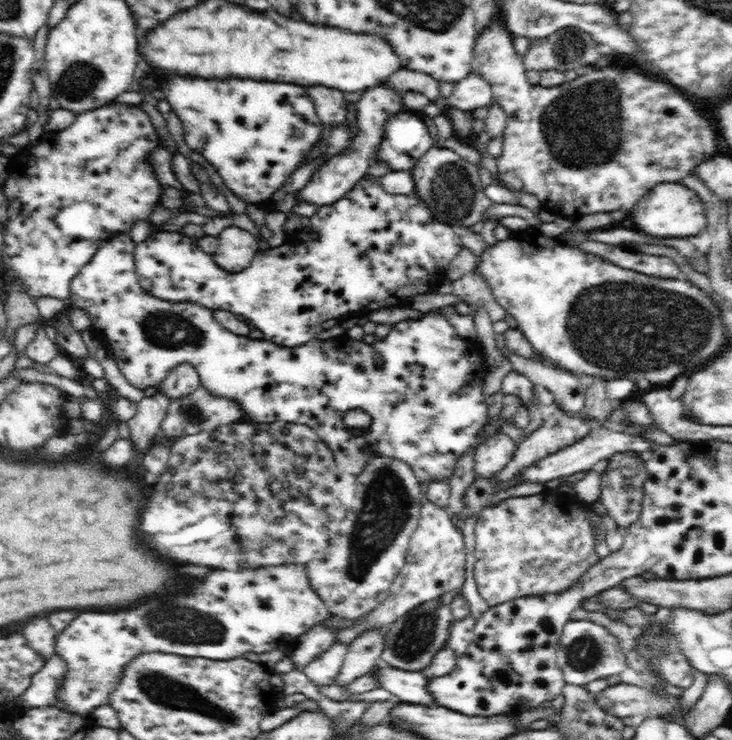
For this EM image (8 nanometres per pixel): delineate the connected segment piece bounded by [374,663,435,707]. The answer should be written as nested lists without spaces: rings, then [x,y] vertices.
[[[390,666],[376,668],[374,675],[378,679],[379,688],[382,687],[402,703],[418,704],[426,707],[435,706],[434,696],[429,692],[428,682],[431,678],[424,672],[414,670],[398,670]]]

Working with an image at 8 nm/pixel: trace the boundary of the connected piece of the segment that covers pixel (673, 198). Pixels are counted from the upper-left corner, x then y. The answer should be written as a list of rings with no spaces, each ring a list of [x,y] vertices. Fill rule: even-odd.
[[[674,182],[658,184],[638,200],[632,213],[634,214],[635,228],[653,237],[692,237],[707,229],[707,212],[704,203],[694,190]]]

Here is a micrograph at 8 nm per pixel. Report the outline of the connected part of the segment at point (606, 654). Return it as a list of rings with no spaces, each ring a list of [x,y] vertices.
[[[570,619],[568,621],[557,645],[556,659],[565,682],[582,687],[586,687],[589,682],[598,678],[619,675],[629,667],[626,656],[620,650],[618,638],[604,626],[598,626],[588,620]]]

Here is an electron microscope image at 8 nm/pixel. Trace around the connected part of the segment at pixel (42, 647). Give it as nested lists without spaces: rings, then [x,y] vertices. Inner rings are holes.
[[[32,618],[24,626],[22,636],[26,638],[28,646],[43,656],[45,660],[55,653],[59,633],[46,618]]]

